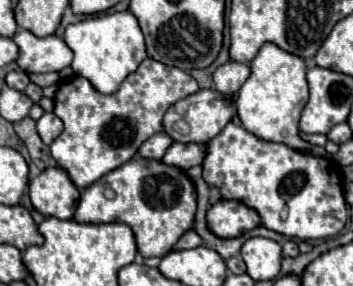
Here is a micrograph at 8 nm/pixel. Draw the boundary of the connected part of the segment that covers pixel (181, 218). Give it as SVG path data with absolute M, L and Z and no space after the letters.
M135 156L131 162L111 170L111 174L105 174L99 182L81 192L75 220L83 224L123 222L133 230L141 256L163 258L173 248L173 244L193 226L195 208L195 188L183 170L165 166L159 160Z

